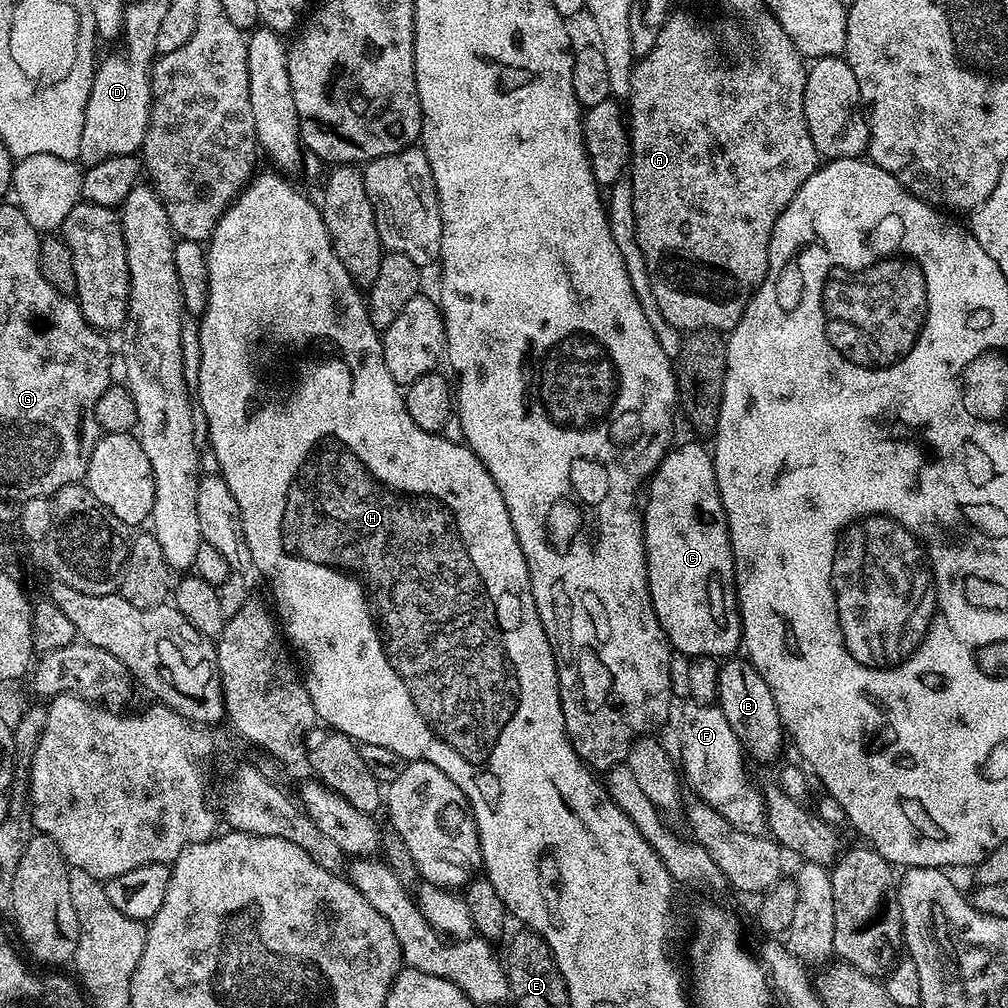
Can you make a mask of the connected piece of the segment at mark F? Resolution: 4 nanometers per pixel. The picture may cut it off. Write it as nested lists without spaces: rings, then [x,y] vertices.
[[[715,703],[685,706],[684,713],[680,716],[680,756],[678,752],[678,760],[682,765],[687,787],[689,784],[692,787],[691,791],[700,799],[705,800],[718,814],[722,814],[726,822],[730,822],[735,828],[751,836],[765,835],[768,815],[764,809],[763,791],[752,785],[752,780],[748,777],[748,768],[744,765],[744,760],[746,761],[744,747],[740,745],[740,740],[734,734],[734,730],[730,730],[730,722],[726,722],[726,714],[722,714],[722,710]]]

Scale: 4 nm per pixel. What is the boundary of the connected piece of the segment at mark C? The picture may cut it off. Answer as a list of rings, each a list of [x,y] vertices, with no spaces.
[[[700,444],[673,447],[646,484],[648,501],[642,504],[644,549],[648,563],[648,589],[669,644],[679,655],[720,656],[728,658],[742,644],[740,631],[740,603],[736,601],[736,567],[732,557],[732,543],[728,537],[728,523],[718,494],[712,452]]]

